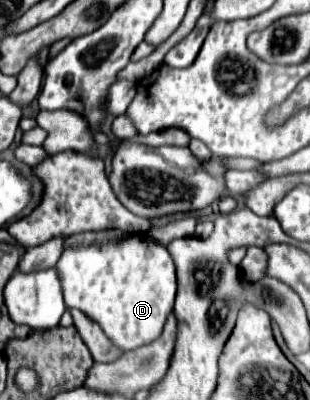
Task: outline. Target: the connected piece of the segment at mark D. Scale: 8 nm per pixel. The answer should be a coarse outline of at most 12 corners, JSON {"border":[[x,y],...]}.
{"border":[[145,235],[69,247],[65,305],[123,351],[155,341],[175,265]]}

